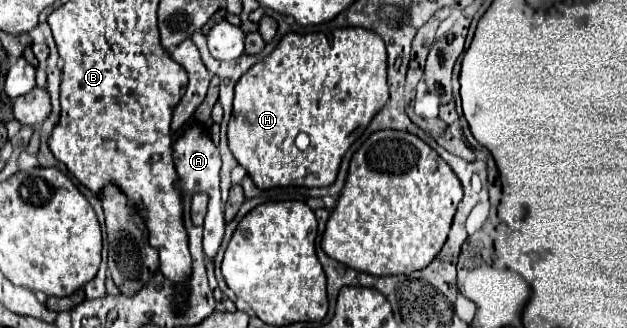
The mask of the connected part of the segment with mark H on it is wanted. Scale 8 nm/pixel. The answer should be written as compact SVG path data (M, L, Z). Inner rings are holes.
M365 28L288 33L265 60L249 68L237 82L227 132L229 150L261 190L283 186L325 188L335 182L343 154L387 102L387 52L381 36Z

